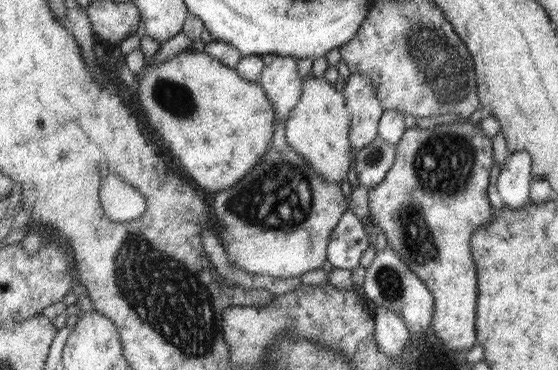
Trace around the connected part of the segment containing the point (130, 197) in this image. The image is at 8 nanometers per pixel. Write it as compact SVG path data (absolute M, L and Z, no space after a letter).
M112 172L102 178L100 202L113 222L138 220L147 210L145 197Z

